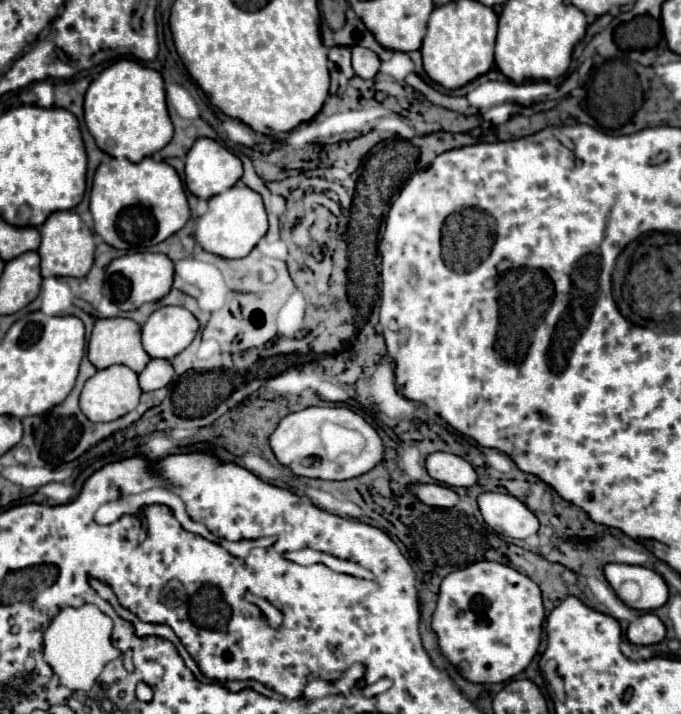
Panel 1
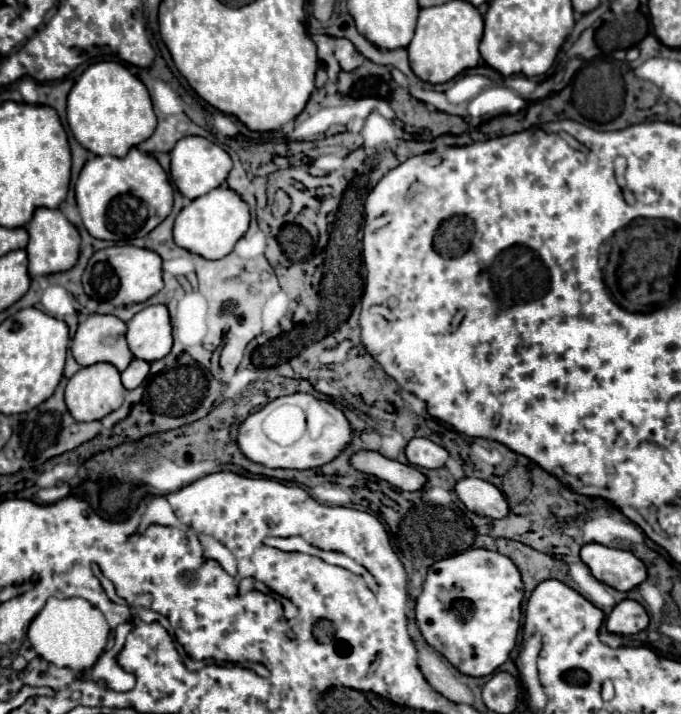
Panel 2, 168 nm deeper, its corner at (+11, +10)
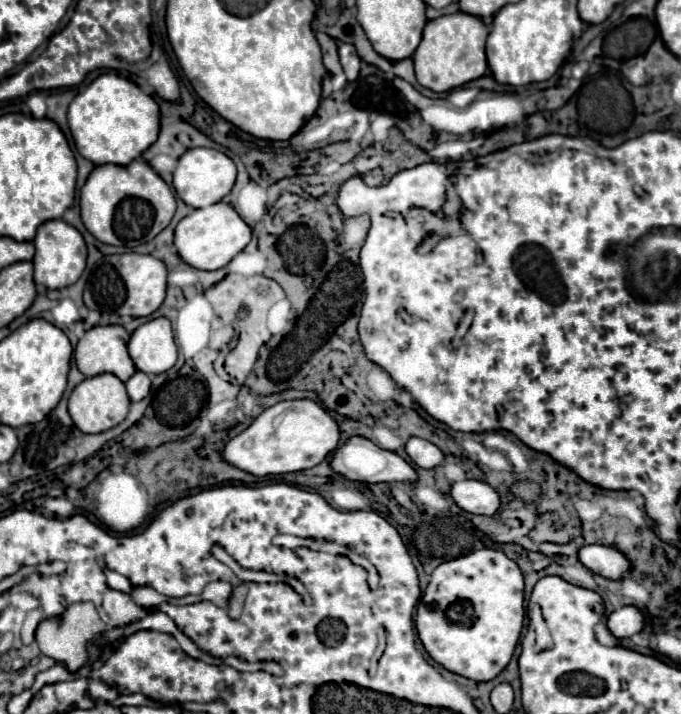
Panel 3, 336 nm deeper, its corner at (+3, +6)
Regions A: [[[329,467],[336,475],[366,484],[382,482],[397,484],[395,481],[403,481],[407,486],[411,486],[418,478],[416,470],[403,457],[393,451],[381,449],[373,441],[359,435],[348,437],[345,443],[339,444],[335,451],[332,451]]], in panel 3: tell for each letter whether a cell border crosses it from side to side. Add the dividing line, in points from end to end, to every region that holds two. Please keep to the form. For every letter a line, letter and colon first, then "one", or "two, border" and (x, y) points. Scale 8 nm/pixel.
A: one

